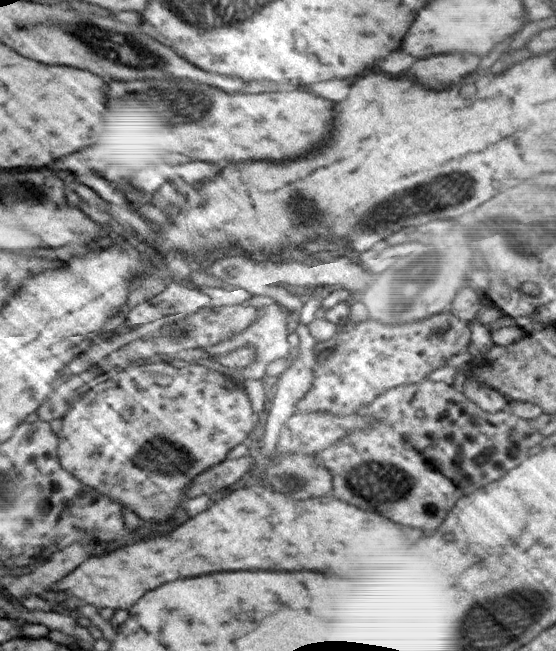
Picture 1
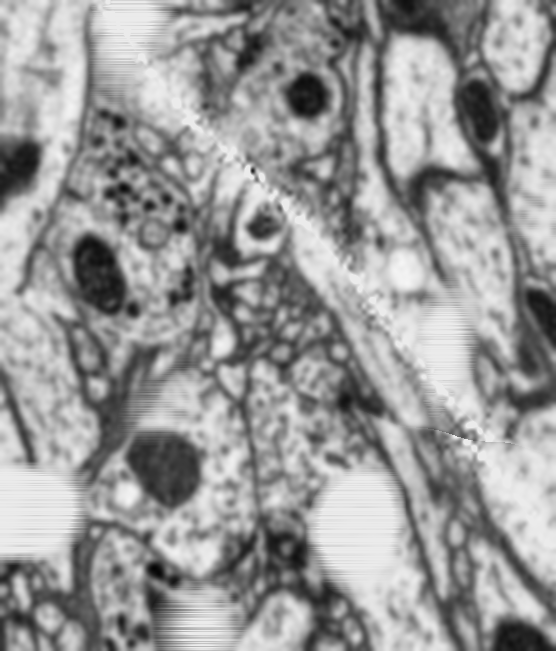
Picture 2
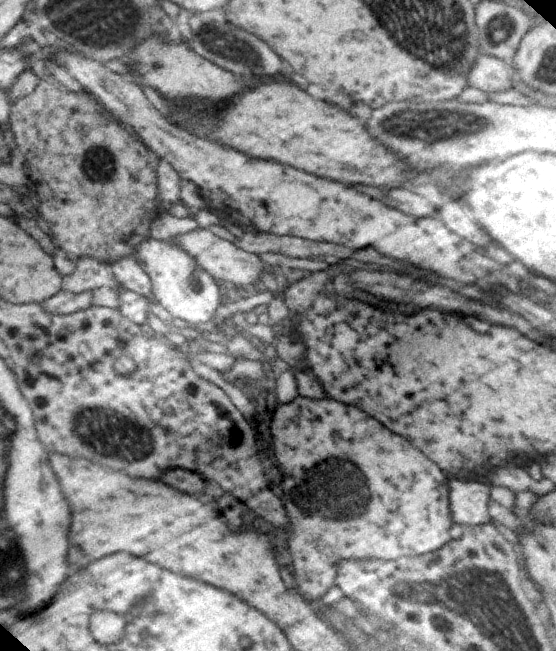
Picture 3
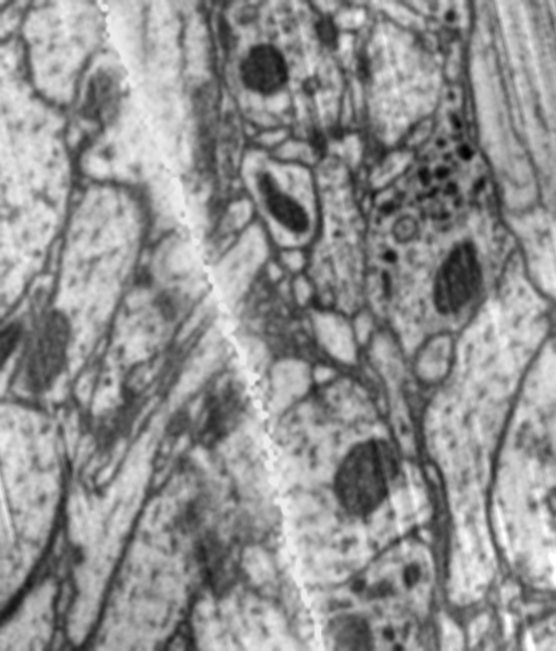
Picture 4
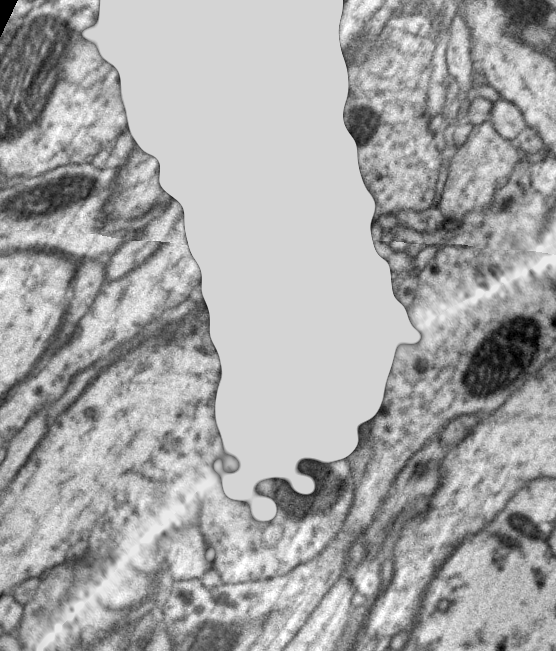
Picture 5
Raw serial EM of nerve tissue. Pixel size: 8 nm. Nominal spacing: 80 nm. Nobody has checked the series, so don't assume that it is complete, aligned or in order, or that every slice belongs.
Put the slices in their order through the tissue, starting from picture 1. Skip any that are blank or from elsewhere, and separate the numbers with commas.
1, 4, 2, 3, 5

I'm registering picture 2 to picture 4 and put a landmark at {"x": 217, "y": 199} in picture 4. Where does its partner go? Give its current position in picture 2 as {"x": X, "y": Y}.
{"x": 355, "y": 222}

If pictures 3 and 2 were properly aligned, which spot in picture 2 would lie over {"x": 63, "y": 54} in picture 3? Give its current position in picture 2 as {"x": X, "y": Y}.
{"x": 362, "y": 0}

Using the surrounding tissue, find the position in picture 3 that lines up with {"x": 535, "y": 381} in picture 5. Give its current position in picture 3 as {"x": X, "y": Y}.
{"x": 83, "y": 466}

